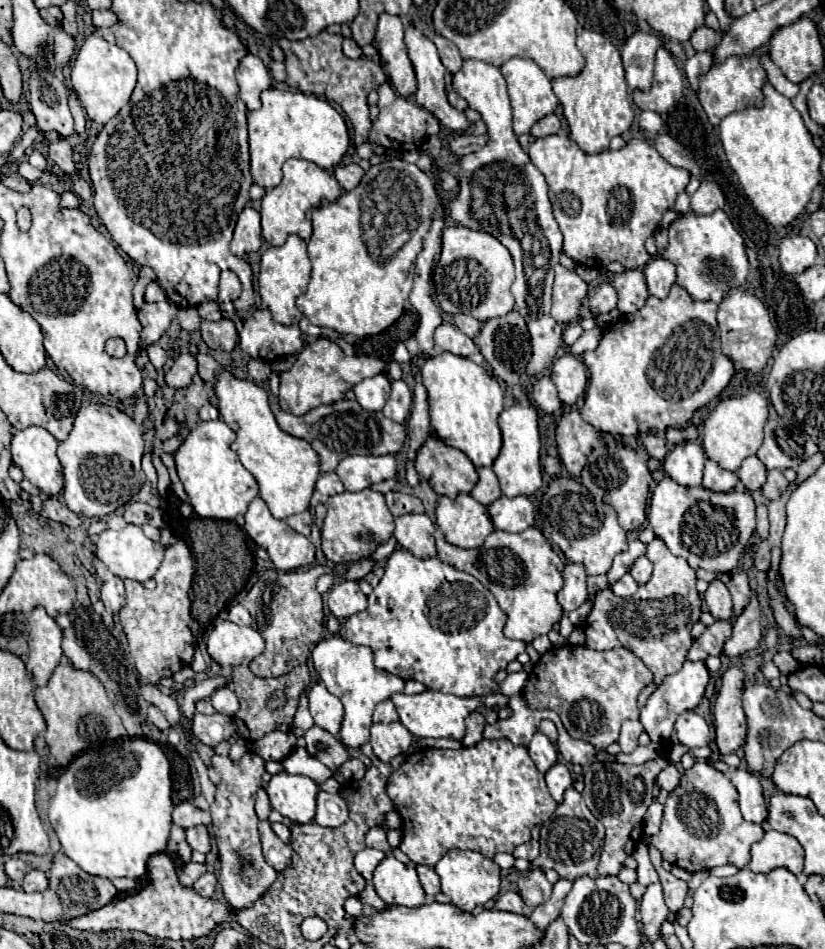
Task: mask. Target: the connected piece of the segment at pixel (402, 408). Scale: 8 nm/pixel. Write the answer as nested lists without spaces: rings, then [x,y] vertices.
[[[398,380],[398,382],[392,382],[392,394],[382,412],[388,418],[400,422],[400,418],[408,418],[410,404],[412,404],[412,390],[406,386],[404,380]]]

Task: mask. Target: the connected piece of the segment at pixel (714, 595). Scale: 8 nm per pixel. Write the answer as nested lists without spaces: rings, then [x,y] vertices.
[[[714,580],[714,582],[710,584],[710,588],[706,590],[706,594],[704,594],[704,600],[706,600],[706,604],[708,604],[710,614],[712,614],[716,620],[726,620],[726,622],[730,622],[730,618],[732,618],[732,598],[730,598],[730,592],[728,592],[728,588],[724,586],[724,582]]]

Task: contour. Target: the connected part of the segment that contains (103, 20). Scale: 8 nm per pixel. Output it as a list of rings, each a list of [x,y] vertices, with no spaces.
[[[94,10],[94,26],[100,28],[100,26],[112,26],[116,24],[118,18],[112,10]]]

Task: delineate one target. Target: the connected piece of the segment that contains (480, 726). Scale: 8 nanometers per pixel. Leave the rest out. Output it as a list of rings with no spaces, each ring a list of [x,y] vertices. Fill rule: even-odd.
[[[478,710],[472,712],[472,714],[466,718],[466,736],[464,736],[462,744],[464,744],[464,746],[474,746],[470,740],[480,740],[480,738],[482,738],[480,732],[484,732],[484,726],[486,726],[486,720],[484,720],[482,712],[478,712]]]

